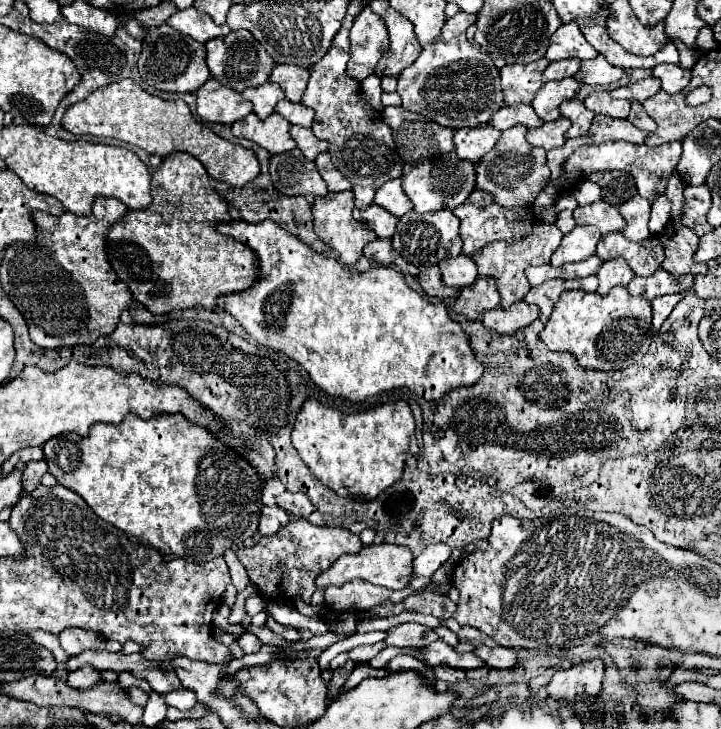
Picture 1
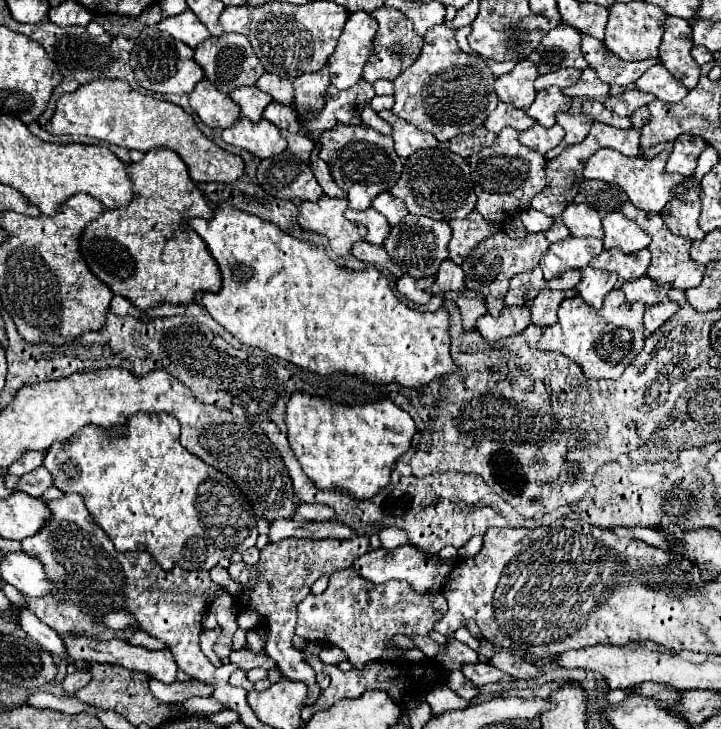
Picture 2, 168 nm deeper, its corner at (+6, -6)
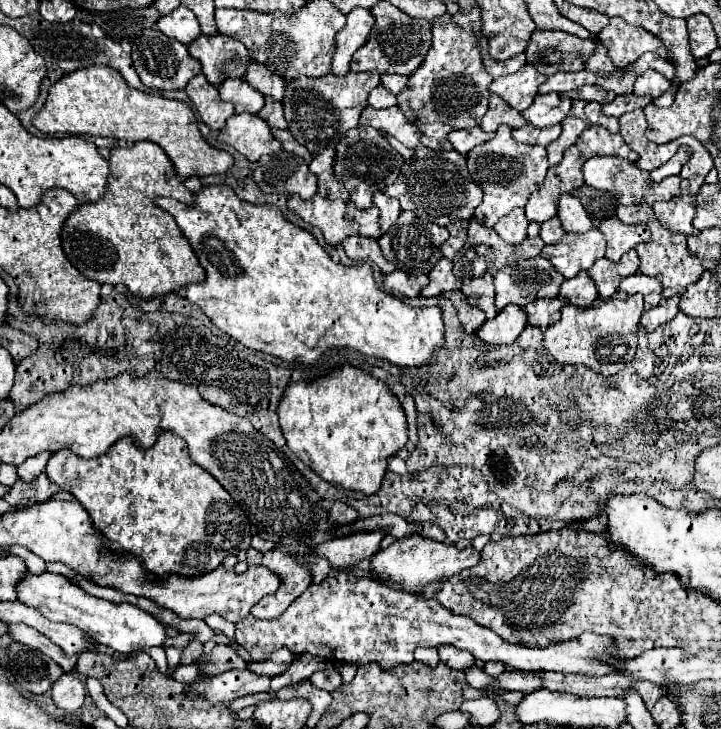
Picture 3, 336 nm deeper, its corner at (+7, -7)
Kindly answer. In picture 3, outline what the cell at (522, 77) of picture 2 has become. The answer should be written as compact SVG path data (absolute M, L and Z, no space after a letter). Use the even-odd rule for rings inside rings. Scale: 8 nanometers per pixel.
M524 64L514 74L506 74L506 76L494 78L494 82L490 84L490 92L498 94L500 98L506 100L508 106L512 106L512 108L522 112L532 104L534 96L538 94L538 86L544 80L546 80L544 74L540 74L530 64Z

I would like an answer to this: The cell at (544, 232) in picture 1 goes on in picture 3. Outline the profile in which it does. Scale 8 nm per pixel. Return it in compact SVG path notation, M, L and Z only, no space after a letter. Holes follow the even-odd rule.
M476 218L470 220L470 226L466 230L466 246L462 250L458 250L456 258L454 258L454 274L456 278L462 280L462 294L466 296L466 300L470 302L470 306L480 308L486 318L494 318L498 312L494 308L494 274L506 266L506 262L516 262L518 258L534 258L540 254L544 242L540 236L536 238L526 238L522 244L508 244L502 238L498 238L494 234L492 228L482 226L482 222L478 222Z

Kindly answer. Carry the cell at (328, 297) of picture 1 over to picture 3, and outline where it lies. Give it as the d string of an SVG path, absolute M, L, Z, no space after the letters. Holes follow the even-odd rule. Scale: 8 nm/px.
M202 186L194 192L194 206L170 198L156 198L154 204L176 220L206 270L206 280L202 284L188 284L182 292L184 298L202 308L216 328L246 348L272 354L286 362L310 364L318 360L318 352L324 354L332 346L350 346L366 356L386 358L396 366L422 366L430 360L436 346L442 346L444 326L438 306L412 308L396 296L384 294L376 286L368 262L360 266L332 262L316 238L308 230L288 222L274 204L258 206L244 202L228 186Z

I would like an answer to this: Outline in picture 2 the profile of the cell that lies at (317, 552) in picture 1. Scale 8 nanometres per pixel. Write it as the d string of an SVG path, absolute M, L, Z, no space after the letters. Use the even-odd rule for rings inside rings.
M353 537L353 539L283 539L279 543L267 543L261 549L261 559L257 565L247 565L243 561L229 565L229 575L247 587L249 591L249 603L251 607L263 617L263 621L269 625L269 637L267 637L267 655L277 663L281 673L289 679L303 681L311 689L311 701L307 705L315 703L321 689L315 683L315 671L303 661L301 651L297 651L291 643L295 637L297 627L297 605L311 593L311 585L323 577L331 575L335 571L347 569L353 565L357 557L369 551L369 537Z

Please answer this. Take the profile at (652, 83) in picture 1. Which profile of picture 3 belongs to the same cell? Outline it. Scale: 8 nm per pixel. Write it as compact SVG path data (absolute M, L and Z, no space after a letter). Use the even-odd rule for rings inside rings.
M624 94L624 96L616 96L612 102L604 104L602 110L608 116L622 116L624 112L636 110L636 108L644 108L646 104L650 104L652 98L650 96L636 96L636 94Z

